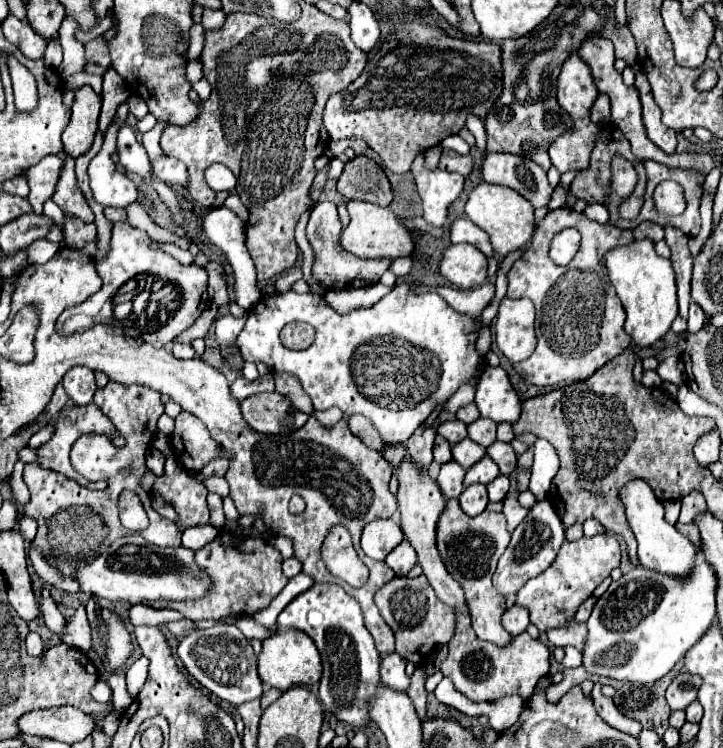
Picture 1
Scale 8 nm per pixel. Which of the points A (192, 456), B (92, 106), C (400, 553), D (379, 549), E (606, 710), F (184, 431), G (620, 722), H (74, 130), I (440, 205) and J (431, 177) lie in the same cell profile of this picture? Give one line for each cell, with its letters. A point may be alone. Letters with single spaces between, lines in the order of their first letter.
A F
B H
C
D
E G
I J

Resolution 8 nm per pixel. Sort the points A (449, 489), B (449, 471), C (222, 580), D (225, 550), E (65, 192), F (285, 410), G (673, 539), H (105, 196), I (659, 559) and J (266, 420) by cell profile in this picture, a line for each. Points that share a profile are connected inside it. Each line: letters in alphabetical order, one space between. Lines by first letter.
A B
C D
E
F J
G I
H

